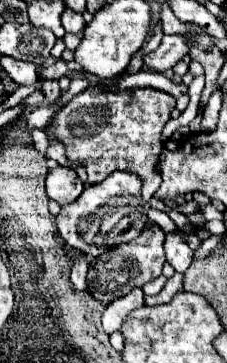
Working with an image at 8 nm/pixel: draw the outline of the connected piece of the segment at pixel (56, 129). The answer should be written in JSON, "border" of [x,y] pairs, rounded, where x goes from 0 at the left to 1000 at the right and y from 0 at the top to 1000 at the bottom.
{"border":[[[379,242],[247,309],[220,336],[220,369],[282,391],[300,441],[379,457],[396,507],[449,501],[511,468],[564,468],[626,496],[626,545],[661,551],[705,512],[687,457],[705,413],[722,408],[714,353],[758,325],[767,292],[767,264],[670,242],[546,253],[432,253],[432,242]]]}

